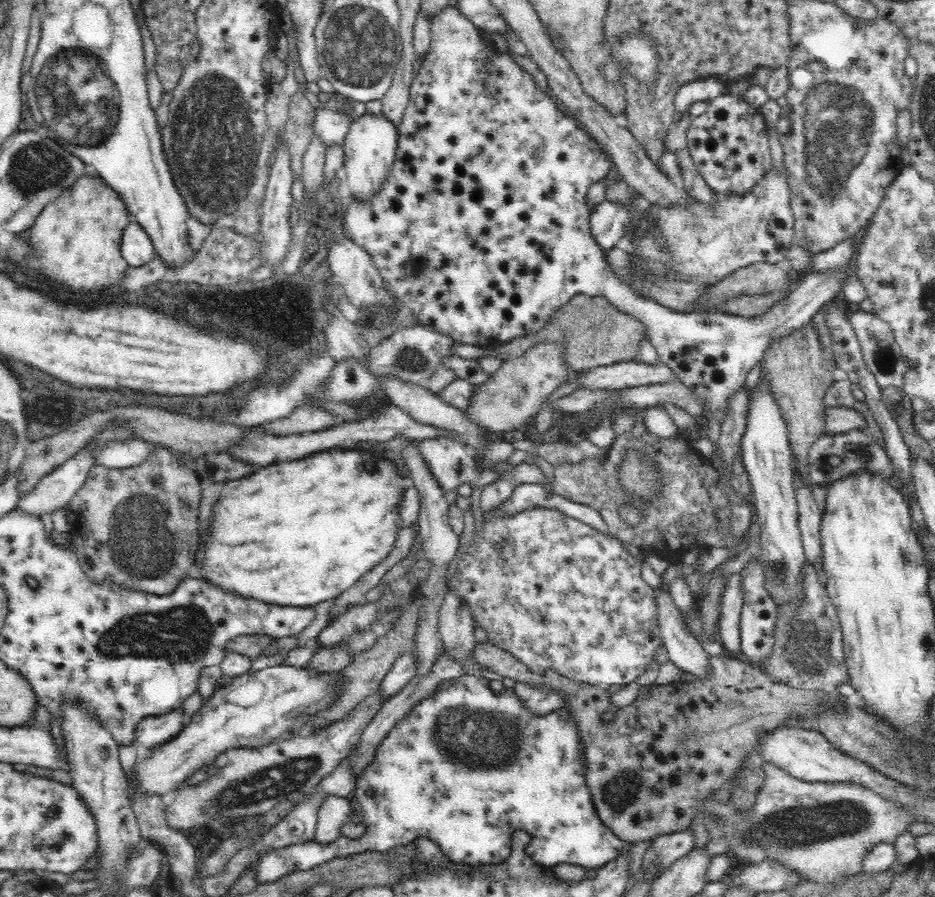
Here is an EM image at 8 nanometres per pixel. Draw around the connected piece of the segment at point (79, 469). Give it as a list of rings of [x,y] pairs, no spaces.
[[[82,448],[74,458],[57,466],[27,490],[18,501],[17,511],[26,516],[50,516],[56,510],[65,509],[90,472],[91,460]]]

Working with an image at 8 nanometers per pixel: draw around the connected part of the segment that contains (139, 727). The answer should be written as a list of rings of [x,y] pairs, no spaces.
[[[182,709],[157,717],[143,718],[132,729],[133,743],[144,748],[164,744],[180,732],[183,727],[182,720]]]

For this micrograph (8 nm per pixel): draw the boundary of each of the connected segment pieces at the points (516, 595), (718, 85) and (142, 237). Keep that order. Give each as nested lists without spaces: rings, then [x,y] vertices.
[[[537,507],[526,510],[514,518],[508,520],[492,520],[485,522],[482,531],[479,532],[471,542],[468,552],[464,554],[462,560],[458,562],[458,568],[454,578],[450,580],[450,585],[456,585],[456,589],[466,597],[468,603],[472,605],[476,618],[476,626],[482,623],[488,631],[488,638],[496,645],[519,656],[524,662],[534,669],[554,667],[563,675],[590,683],[598,687],[601,684],[625,685],[636,680],[647,669],[648,663],[654,658],[656,649],[662,643],[656,617],[653,588],[645,583],[640,577],[641,561],[628,553],[621,540],[614,536],[600,534],[578,519],[570,518],[556,509],[546,509]]]
[[[700,78],[694,82],[687,82],[675,93],[675,112],[678,116],[684,116],[695,102],[709,103],[728,92],[728,86],[714,78]]]
[[[136,218],[124,230],[121,249],[124,258],[132,266],[148,264],[156,256],[153,242]]]

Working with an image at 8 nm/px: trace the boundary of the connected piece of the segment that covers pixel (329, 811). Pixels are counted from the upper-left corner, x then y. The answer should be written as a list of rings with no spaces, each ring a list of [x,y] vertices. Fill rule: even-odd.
[[[328,798],[318,814],[315,839],[319,843],[334,842],[344,835],[344,826],[357,821],[353,798]]]

